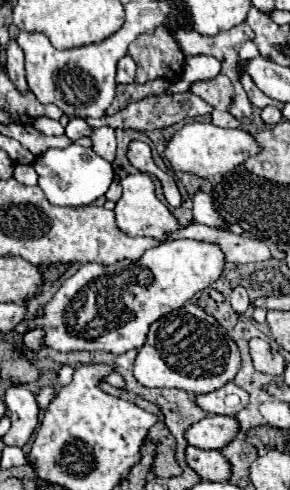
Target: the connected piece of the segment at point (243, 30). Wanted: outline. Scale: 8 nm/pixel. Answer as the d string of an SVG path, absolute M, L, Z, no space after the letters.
M246 22L220 32L216 36L202 36L196 34L194 30L178 30L174 34L176 42L180 44L182 52L190 52L190 56L194 54L214 54L214 58L218 58L222 62L222 72L228 76L240 76L236 64L238 64L238 50L244 42L252 40L254 34L250 30L250 26Z

